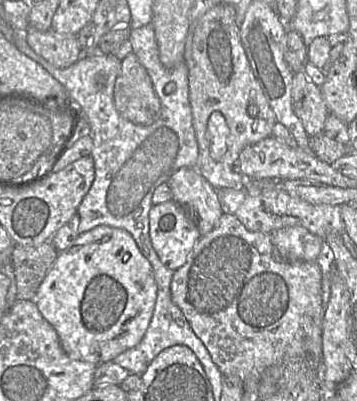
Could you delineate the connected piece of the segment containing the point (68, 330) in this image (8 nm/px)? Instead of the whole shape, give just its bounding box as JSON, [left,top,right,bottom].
[34,225,157,364]

